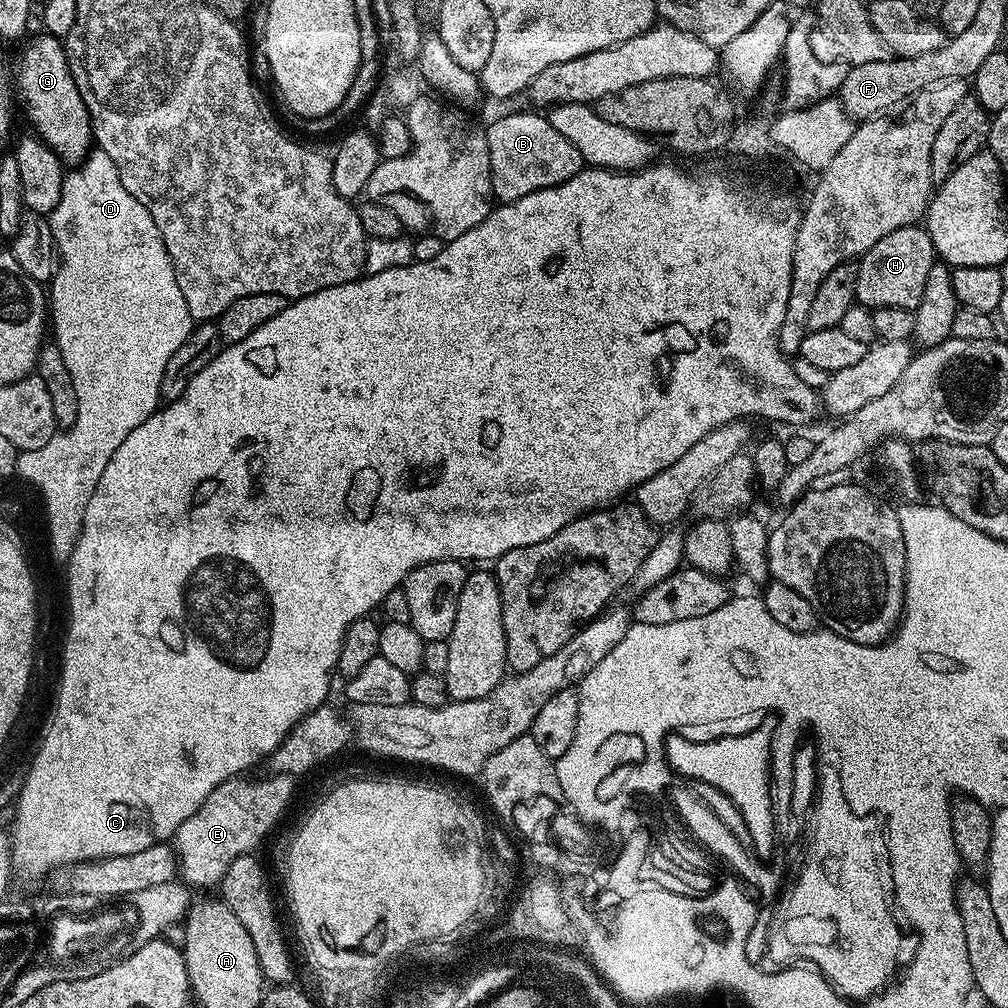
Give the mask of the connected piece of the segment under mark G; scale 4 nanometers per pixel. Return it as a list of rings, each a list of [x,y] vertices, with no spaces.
[[[39,34],[20,56],[20,96],[35,135],[45,140],[65,162],[80,162],[93,147],[92,119],[70,74],[68,55],[57,37]]]

